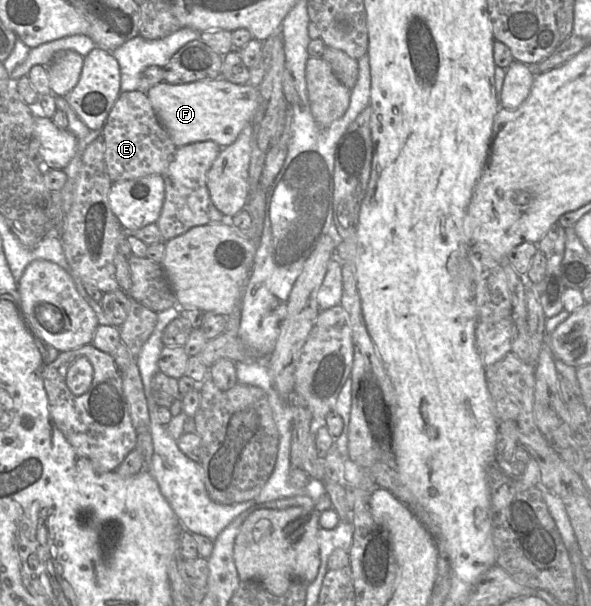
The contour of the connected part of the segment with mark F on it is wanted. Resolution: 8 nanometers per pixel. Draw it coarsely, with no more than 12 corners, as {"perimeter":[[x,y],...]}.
{"perimeter":[[163,81],[146,94],[176,147],[229,146],[258,88]]}

